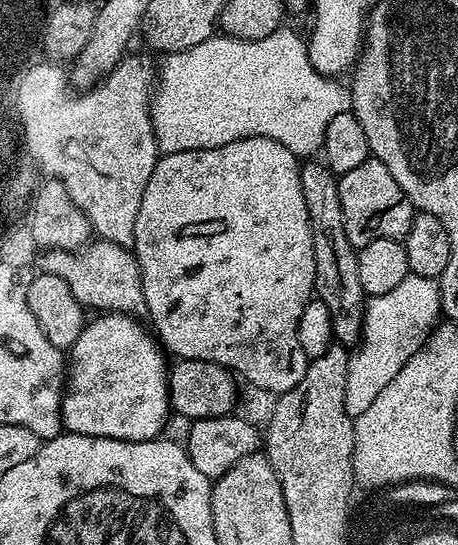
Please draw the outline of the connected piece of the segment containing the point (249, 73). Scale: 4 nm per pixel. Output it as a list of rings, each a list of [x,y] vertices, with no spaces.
[[[287,26],[257,41],[214,34],[206,42],[190,46],[190,50],[167,53],[161,60],[164,61],[158,64],[150,107],[156,146],[165,156],[186,150],[210,150],[257,136],[282,142],[298,158],[312,158],[323,149],[326,126],[336,115],[352,110],[351,91],[345,85],[343,88],[339,79],[314,70],[305,37],[291,32]]]

